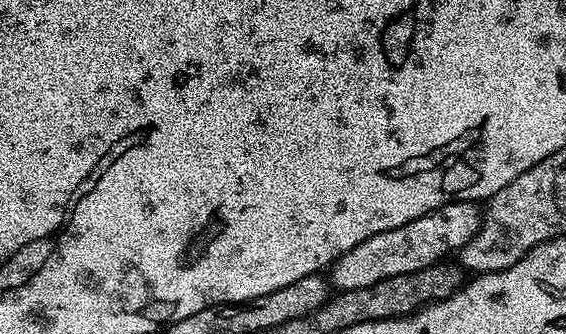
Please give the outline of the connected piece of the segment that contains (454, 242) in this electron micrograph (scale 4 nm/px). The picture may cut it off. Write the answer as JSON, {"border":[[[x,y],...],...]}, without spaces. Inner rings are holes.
{"border":[[[452,201],[408,224],[400,224],[400,228],[360,240],[356,248],[344,252],[344,256],[340,256],[329,267],[328,281],[335,291],[341,292],[368,288],[372,284],[380,284],[380,280],[388,280],[388,276],[404,276],[404,272],[428,268],[443,261],[449,250],[461,250],[468,240],[472,240],[472,236],[476,236],[481,223],[482,210],[475,203]]]}

